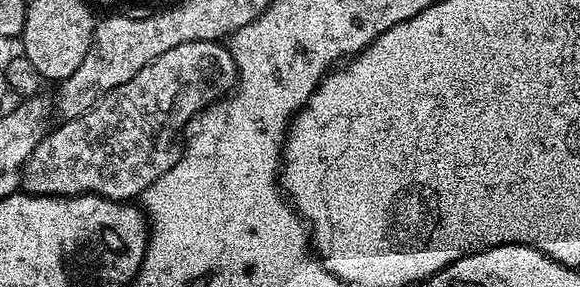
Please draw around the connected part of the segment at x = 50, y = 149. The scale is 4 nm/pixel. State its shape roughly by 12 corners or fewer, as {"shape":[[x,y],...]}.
{"shape":[[219,41],[178,43],[45,133],[36,197],[131,202],[235,90]]}

